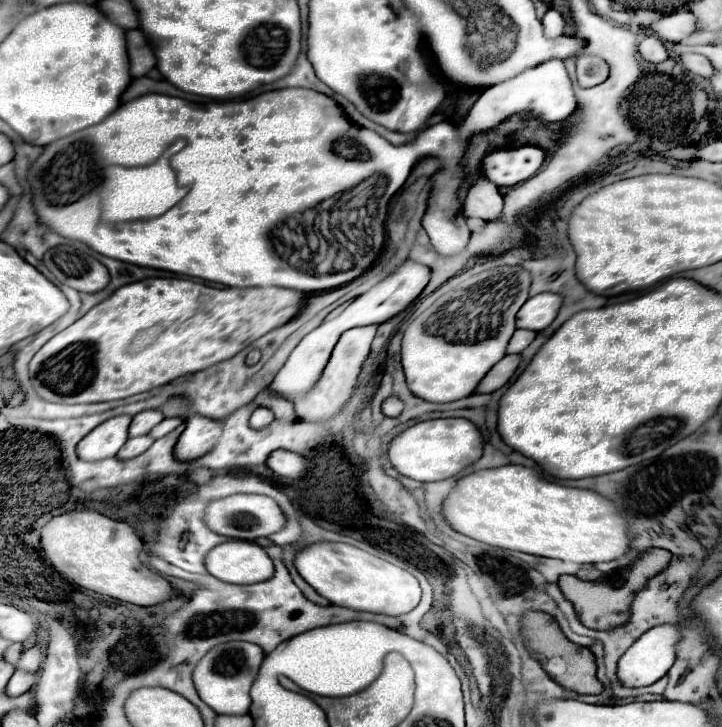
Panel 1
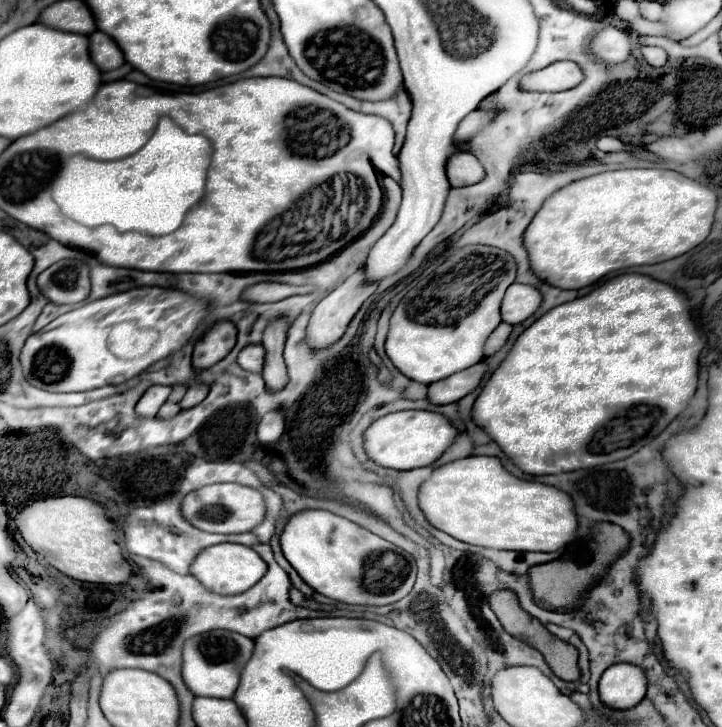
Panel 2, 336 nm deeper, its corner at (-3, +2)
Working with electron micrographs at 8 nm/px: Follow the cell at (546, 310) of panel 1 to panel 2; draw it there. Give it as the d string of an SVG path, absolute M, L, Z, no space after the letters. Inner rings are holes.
M511 284L501 302L501 320L507 324L519 324L529 318L541 304L537 288L527 284Z

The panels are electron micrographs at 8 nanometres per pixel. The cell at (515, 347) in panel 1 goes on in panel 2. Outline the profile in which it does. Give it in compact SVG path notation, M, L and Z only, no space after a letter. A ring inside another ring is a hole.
M501 322L501 324L491 332L491 336L489 336L487 342L485 342L485 356L495 354L495 352L505 344L505 340L509 338L509 334L511 334L511 324Z

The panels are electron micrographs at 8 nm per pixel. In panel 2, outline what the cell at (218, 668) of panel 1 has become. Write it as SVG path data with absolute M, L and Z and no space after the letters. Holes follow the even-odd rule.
M211 630L199 634L183 644L183 664L181 676L185 686L195 696L211 696L211 698L233 698L235 688L239 684L239 674L247 660L253 654L253 640L229 630ZM217 690L217 692L203 692Z

